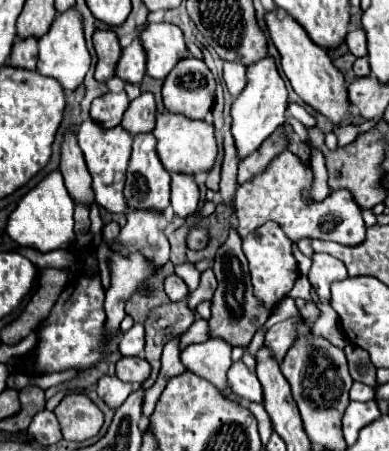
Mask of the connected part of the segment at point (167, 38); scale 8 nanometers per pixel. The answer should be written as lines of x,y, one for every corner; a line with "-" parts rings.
148,23
140,35
146,49
146,69
154,79
164,79
182,57
188,57
182,29
172,23

